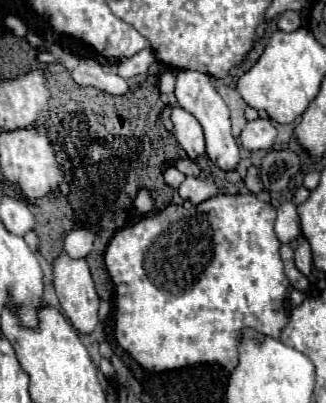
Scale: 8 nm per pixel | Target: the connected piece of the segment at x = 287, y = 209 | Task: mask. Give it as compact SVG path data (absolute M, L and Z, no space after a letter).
M284 202L278 208L276 238L280 240L280 244L290 244L298 234L300 234L300 222L296 214L296 206L292 202Z

